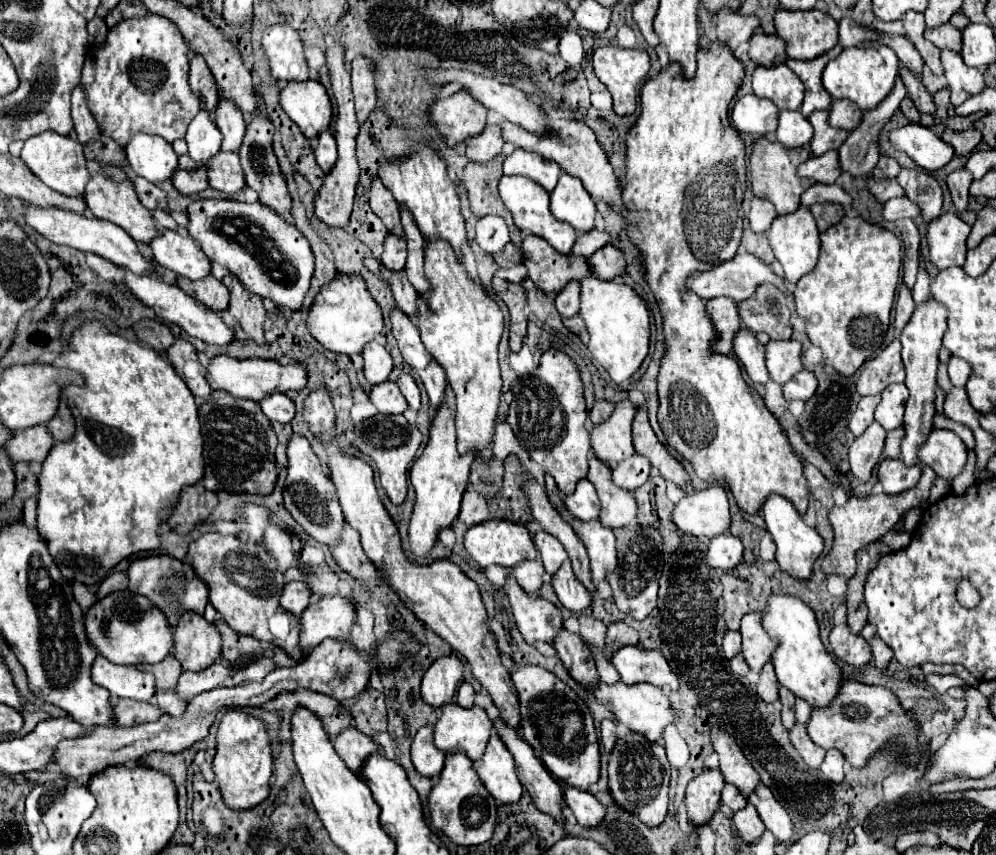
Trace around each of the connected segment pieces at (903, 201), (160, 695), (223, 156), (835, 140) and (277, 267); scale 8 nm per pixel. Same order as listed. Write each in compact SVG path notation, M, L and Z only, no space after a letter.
M908 196L902 198L892 198L884 204L882 214L886 220L898 220L898 218L916 218L920 216L920 210L916 208L916 204L912 204L912 200L908 200Z
M158 690L156 696L154 696L154 702L170 716L182 716L184 714L184 708L188 704L184 704L184 700L180 700L180 696L176 696L176 690Z
M218 152L216 156L212 156L212 160L208 160L206 168L210 186L224 192L226 196L234 196L246 184L238 154Z
M814 112L808 120L814 126L814 138L810 142L810 148L812 148L814 156L820 156L828 150L838 150L840 144L848 138L846 130L832 128L828 124L828 112Z
M230 198L194 200L188 206L188 234L212 262L226 266L250 292L270 298L278 306L288 306L290 310L302 306L314 272L310 244L294 224L272 212L268 206Z

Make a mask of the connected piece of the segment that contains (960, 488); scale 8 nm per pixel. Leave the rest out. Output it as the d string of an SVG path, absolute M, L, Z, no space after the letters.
M974 450L968 451L966 465L960 475L952 481L952 489L955 494L963 494L975 482L974 470L976 465L976 455Z

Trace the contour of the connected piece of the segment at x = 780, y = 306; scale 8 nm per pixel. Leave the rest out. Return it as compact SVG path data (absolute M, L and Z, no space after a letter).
M772 284L756 288L752 300L738 302L738 314L752 332L766 332L772 340L790 340L792 336L786 296L780 288L772 288Z

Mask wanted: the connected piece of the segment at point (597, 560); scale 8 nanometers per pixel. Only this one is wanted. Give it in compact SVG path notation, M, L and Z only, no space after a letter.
M546 474L544 482L546 482L546 492L550 496L552 506L556 506L560 516L574 528L578 538L584 540L584 544L586 544L586 550L588 550L588 556L590 556L590 568L592 568L594 584L598 584L600 580L606 580L606 574L612 572L614 566L616 566L616 540L614 540L612 528L604 528L604 524L600 524L598 520L590 520L590 522L576 520L566 510L552 476Z

